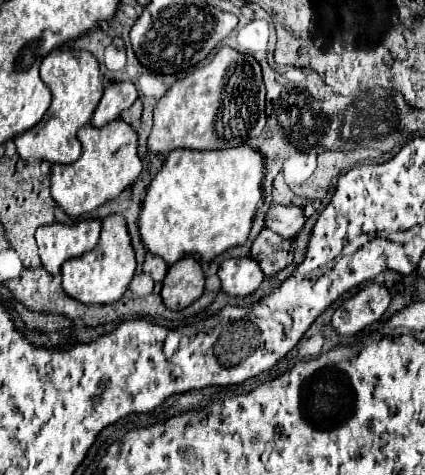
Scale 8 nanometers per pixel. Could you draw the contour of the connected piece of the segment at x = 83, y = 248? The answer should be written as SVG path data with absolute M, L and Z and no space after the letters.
M87 219L79 221L75 225L63 225L63 223L51 223L37 229L35 239L39 245L39 255L43 267L57 275L61 271L61 265L67 259L81 257L89 253L101 233L101 221L99 219Z

